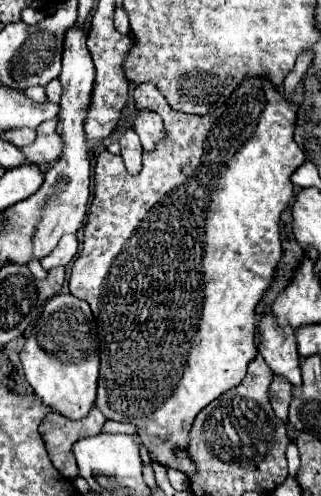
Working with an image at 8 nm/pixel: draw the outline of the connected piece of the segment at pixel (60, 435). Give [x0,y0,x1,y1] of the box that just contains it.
[39,406,105,480]

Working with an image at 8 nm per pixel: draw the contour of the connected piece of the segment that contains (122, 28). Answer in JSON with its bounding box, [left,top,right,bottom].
[115,8,131,36]

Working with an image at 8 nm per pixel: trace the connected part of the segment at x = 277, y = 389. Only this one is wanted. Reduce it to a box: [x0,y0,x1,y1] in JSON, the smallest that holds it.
[269,376,293,424]

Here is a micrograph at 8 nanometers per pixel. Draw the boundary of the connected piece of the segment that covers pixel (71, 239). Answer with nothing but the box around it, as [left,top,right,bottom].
[41,234,79,270]

